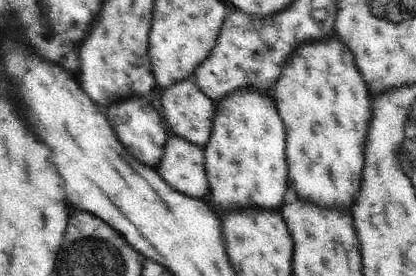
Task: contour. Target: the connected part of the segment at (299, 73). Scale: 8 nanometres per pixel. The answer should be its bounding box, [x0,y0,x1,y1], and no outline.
[273,37,371,207]

